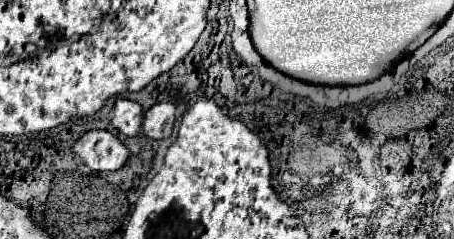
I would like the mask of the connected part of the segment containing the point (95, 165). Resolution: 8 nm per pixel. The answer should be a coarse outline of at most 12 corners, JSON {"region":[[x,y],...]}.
{"region":[[84,131],[72,153],[92,171],[120,169],[130,151],[110,131]]}

